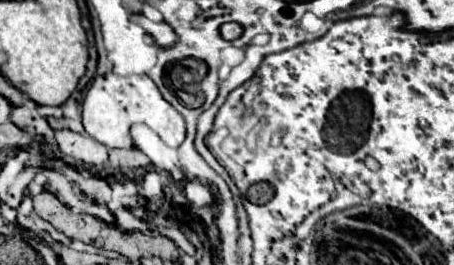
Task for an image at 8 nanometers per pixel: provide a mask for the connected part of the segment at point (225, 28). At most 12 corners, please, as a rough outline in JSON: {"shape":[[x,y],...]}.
{"shape":[[223,23],[221,35],[227,41],[241,37],[239,23]]}

